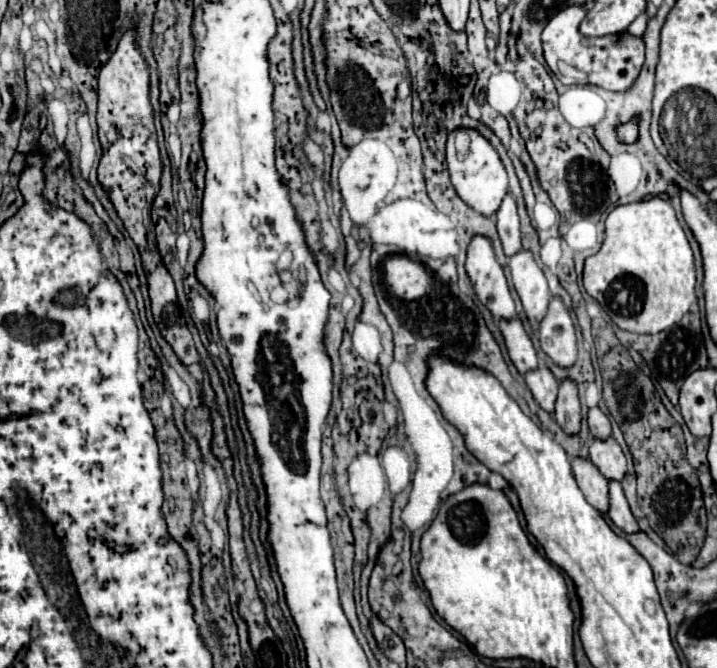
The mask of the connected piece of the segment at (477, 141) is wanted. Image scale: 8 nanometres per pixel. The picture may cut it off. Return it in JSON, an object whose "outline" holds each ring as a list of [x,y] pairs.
{"outline":[[[456,129],[454,133],[450,133],[446,143],[446,161],[458,197],[484,217],[496,215],[504,195],[508,193],[508,177],[494,147],[472,129]]]}

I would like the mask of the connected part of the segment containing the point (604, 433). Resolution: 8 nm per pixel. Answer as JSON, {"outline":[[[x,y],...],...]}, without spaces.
{"outline":[[[598,407],[588,411],[588,427],[590,427],[592,437],[596,437],[596,439],[610,439],[610,433],[612,433],[610,431],[610,421]]]}

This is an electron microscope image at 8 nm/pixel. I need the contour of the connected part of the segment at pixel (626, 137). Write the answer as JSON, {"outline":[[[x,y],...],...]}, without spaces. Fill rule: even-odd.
{"outline":[[[630,119],[628,123],[622,123],[616,127],[616,135],[622,143],[636,143],[638,141],[638,121]]]}

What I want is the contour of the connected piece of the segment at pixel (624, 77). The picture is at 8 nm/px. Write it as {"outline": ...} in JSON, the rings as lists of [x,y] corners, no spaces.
{"outline":[[[580,5],[566,7],[554,15],[542,31],[544,59],[550,71],[564,85],[598,85],[610,91],[626,91],[638,77],[644,63],[644,41],[628,33],[606,37],[584,37],[578,33],[578,25],[586,11]]]}

